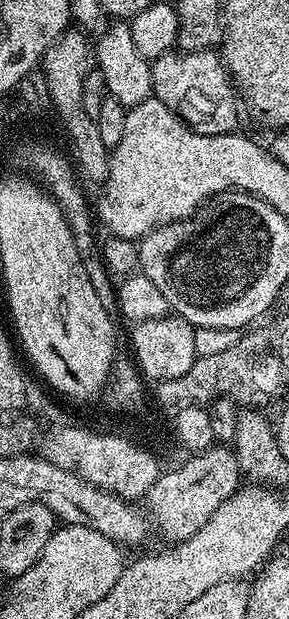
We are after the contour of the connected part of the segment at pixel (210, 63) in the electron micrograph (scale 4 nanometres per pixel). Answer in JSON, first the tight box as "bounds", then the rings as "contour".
{"bounds":[151,50,239,134],"contour":[[[190,50],[188,52],[170,52],[161,54],[158,58],[152,59],[151,71],[153,73],[153,93],[152,97],[157,98],[166,106],[172,114],[177,115],[187,126],[199,128],[202,134],[231,134],[238,129],[237,126],[237,98],[239,102],[239,94],[235,89],[235,83],[229,76],[229,71],[225,69],[225,63],[221,61],[220,53],[213,50]]]}

